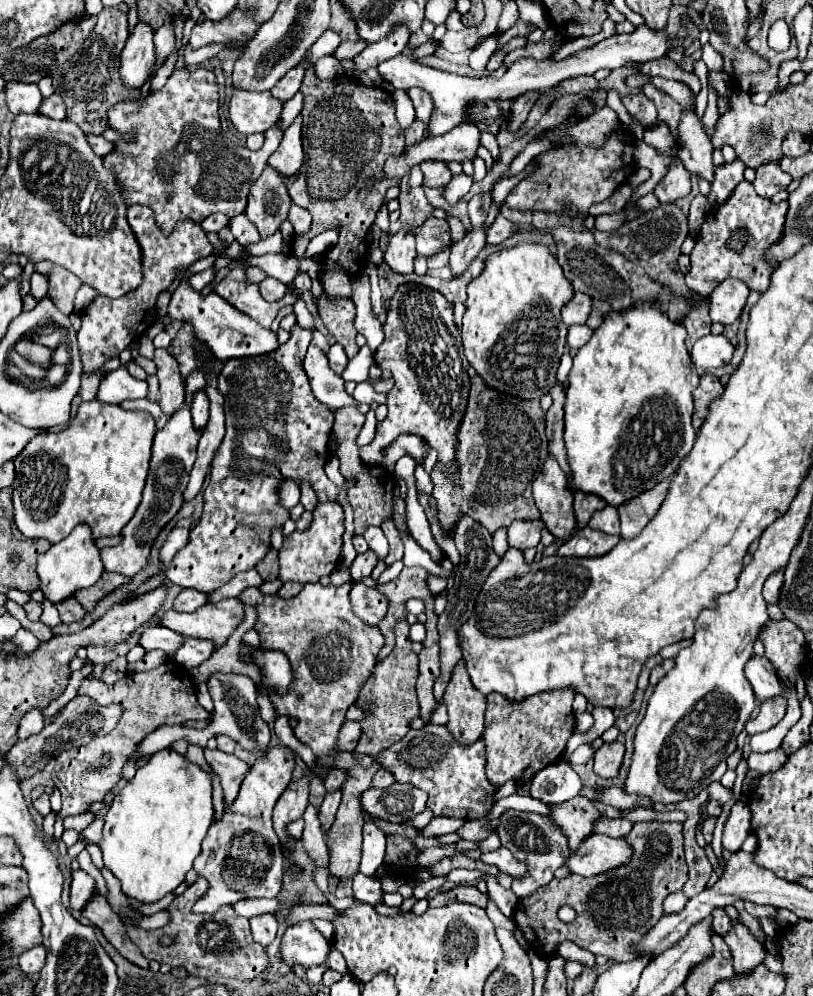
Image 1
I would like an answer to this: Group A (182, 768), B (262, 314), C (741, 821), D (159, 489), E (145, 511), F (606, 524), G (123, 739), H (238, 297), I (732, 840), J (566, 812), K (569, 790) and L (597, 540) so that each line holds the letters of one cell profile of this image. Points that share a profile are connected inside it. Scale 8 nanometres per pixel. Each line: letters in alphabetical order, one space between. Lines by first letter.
A
B H
C I
D E
F
G
J
K
L

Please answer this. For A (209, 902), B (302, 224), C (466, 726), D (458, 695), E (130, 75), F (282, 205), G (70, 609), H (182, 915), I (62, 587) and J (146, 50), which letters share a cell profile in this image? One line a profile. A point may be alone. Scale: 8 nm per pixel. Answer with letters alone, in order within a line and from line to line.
A
B
C D
E J
F
G
H
I

